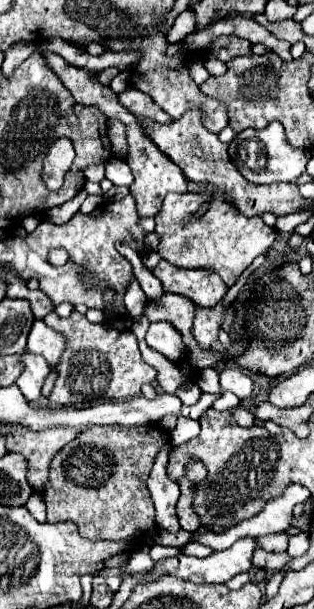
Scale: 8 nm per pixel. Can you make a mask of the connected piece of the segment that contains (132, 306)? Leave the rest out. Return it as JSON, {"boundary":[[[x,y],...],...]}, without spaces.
{"boundary":[[[133,280],[127,288],[127,294],[125,294],[125,306],[127,306],[127,312],[131,314],[131,318],[137,318],[143,314],[143,306],[145,306],[145,294],[139,286],[137,280]]]}

